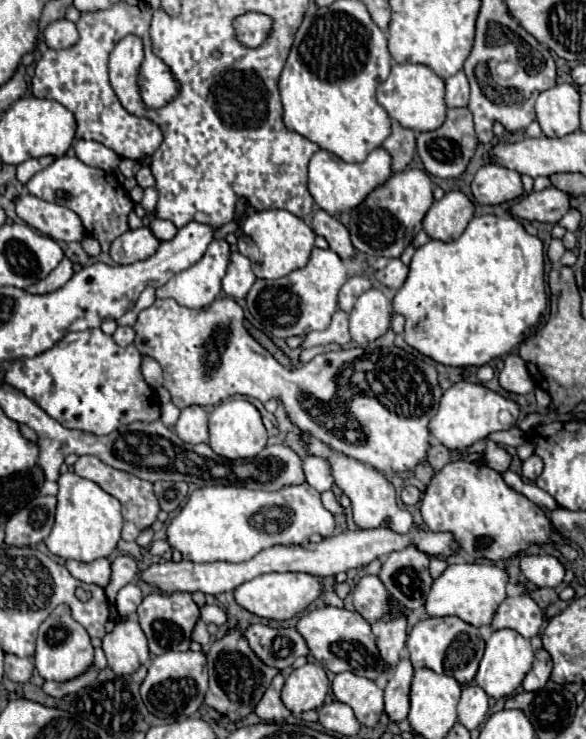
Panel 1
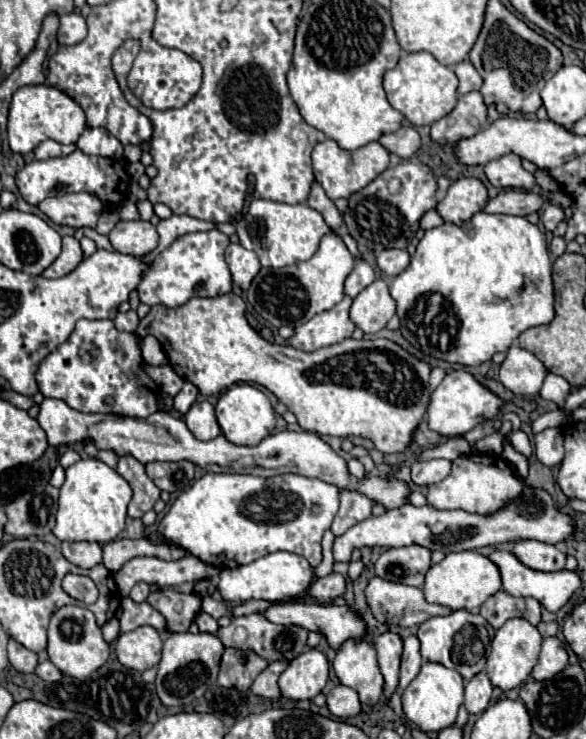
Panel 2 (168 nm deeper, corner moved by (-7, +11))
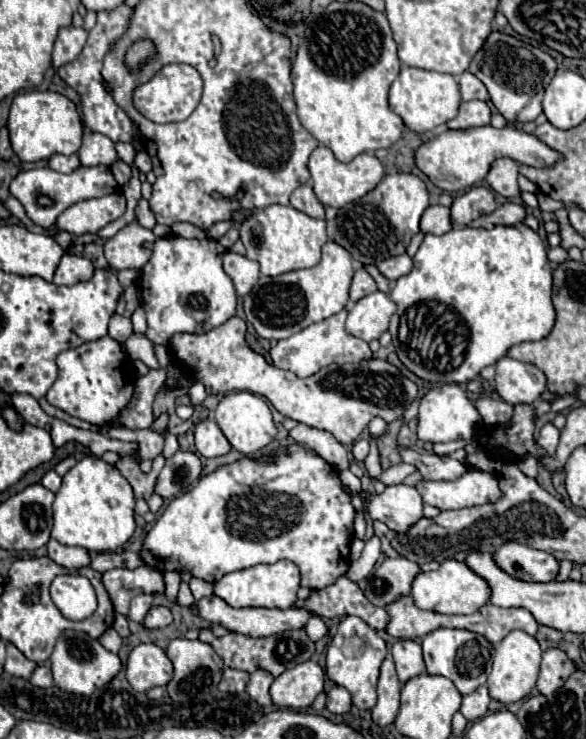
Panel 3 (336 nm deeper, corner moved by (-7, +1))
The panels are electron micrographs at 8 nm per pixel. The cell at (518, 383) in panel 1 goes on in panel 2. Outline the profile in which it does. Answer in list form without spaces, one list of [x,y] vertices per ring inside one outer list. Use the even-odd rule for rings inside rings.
[[[513,344],[499,368],[501,384],[519,396],[535,396],[547,376],[547,368],[525,348]]]

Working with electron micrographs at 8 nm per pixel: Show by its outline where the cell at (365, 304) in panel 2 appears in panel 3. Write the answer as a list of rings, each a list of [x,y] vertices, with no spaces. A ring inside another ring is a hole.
[[[377,290],[361,298],[353,306],[353,310],[349,310],[347,332],[365,342],[371,342],[389,328],[389,320],[393,314],[395,314],[393,300],[385,292]]]

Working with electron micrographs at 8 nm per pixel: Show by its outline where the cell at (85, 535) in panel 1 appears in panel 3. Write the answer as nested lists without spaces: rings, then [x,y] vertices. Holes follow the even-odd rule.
[[[85,456],[81,462],[77,462],[65,476],[59,492],[55,494],[53,502],[53,530],[51,538],[65,546],[81,546],[89,552],[113,552],[119,546],[123,546],[133,530],[135,530],[135,520],[133,520],[133,508],[135,508],[135,498],[129,482],[119,474],[119,470],[107,462],[103,462],[97,456]]]

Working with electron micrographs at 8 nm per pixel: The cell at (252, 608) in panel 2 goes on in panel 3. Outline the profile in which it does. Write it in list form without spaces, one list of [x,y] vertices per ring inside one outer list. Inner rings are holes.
[[[347,576],[337,578],[337,582],[321,588],[321,590],[313,590],[309,594],[309,598],[303,600],[301,608],[311,614],[317,614],[321,618],[355,614],[355,616],[363,618],[375,630],[385,630],[385,626],[389,622],[387,612],[379,606],[373,606],[365,598],[361,588],[355,582],[351,582]]]

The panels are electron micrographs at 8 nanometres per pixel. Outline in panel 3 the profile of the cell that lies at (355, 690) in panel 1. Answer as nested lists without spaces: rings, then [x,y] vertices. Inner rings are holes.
[[[345,616],[327,648],[327,676],[347,688],[359,710],[371,710],[377,704],[377,678],[385,654],[385,640],[367,622],[357,616]]]

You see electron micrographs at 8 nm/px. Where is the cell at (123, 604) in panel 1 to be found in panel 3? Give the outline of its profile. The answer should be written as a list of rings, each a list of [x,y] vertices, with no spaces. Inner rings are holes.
[[[137,594],[133,598],[133,602],[131,602],[131,610],[129,610],[127,618],[133,620],[133,622],[143,622],[143,618],[145,618],[147,610],[151,608],[151,604],[153,604],[153,596],[149,596],[149,594]]]

